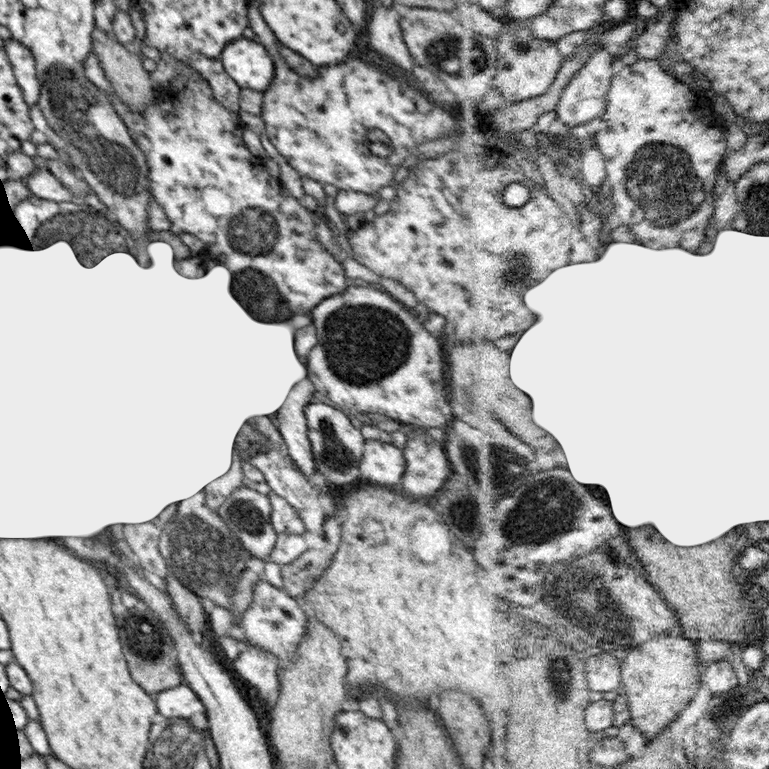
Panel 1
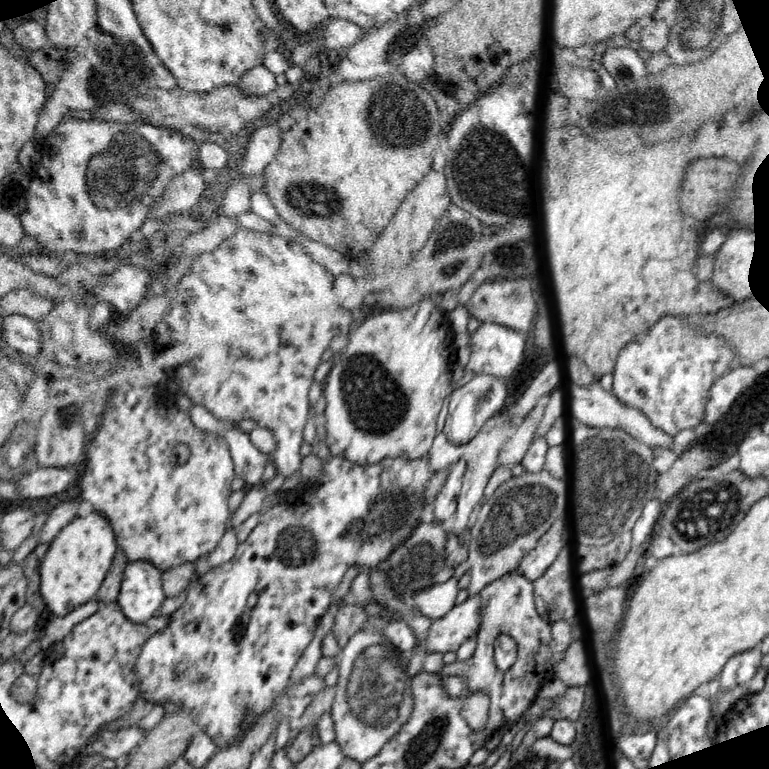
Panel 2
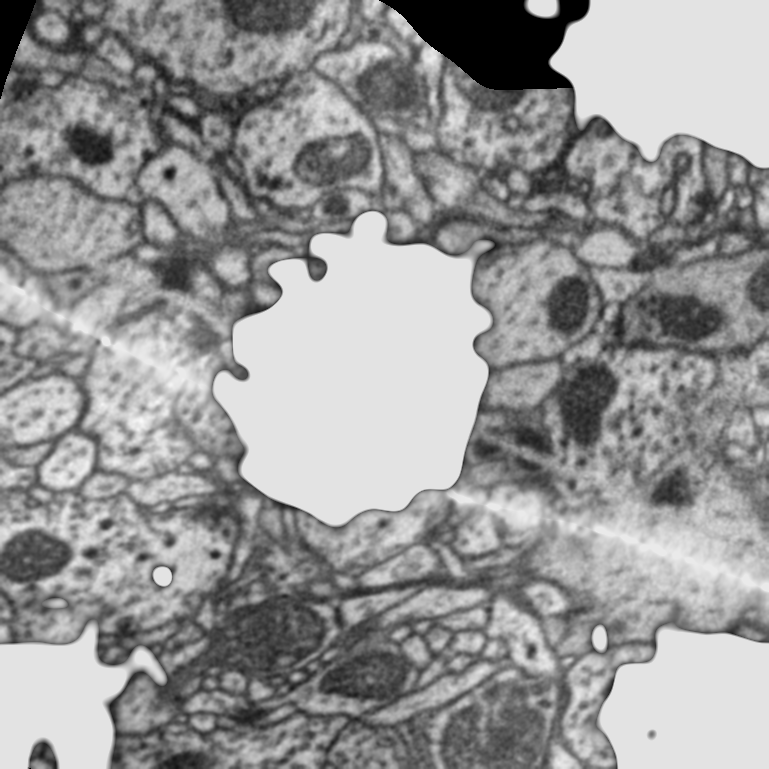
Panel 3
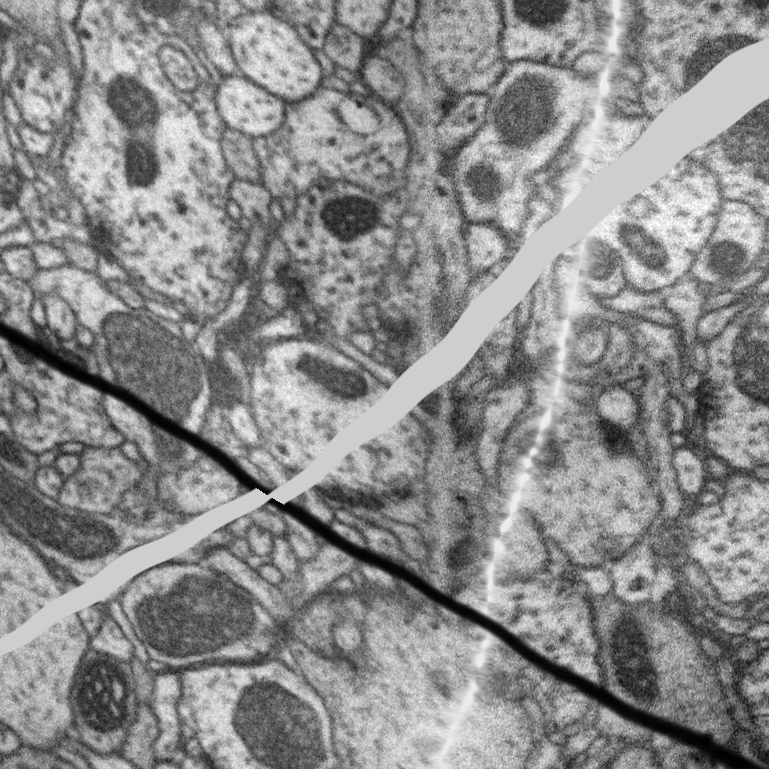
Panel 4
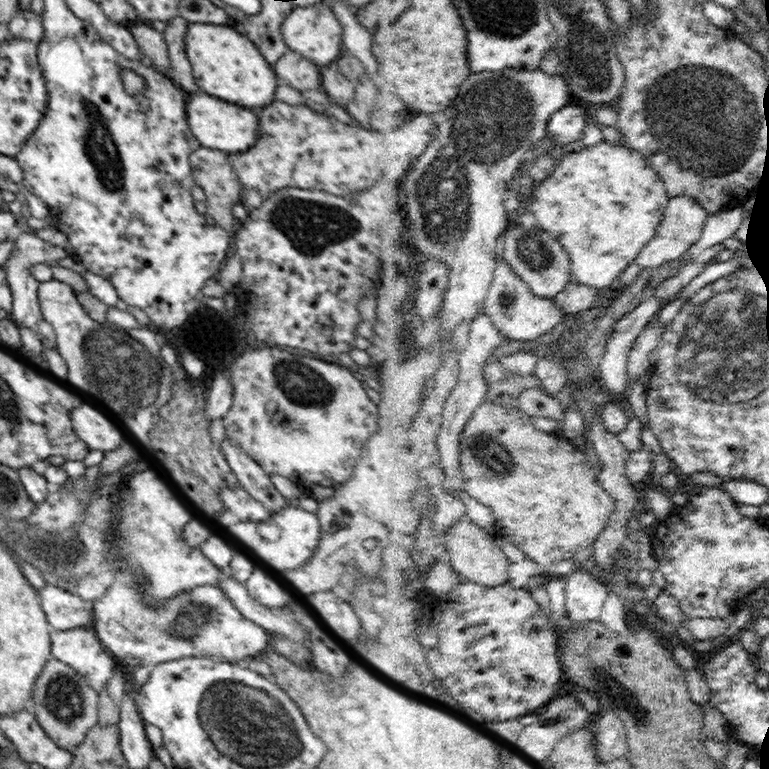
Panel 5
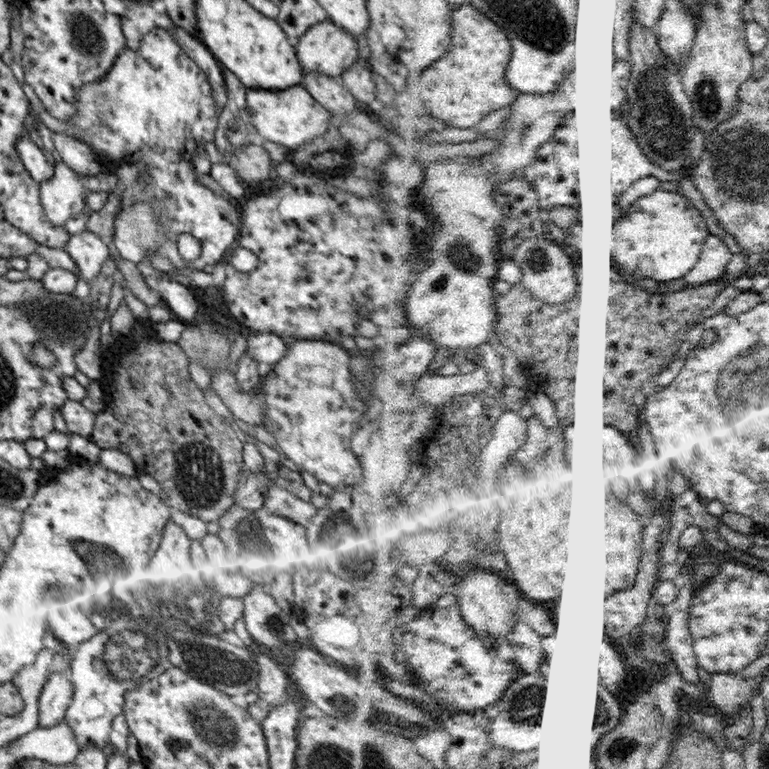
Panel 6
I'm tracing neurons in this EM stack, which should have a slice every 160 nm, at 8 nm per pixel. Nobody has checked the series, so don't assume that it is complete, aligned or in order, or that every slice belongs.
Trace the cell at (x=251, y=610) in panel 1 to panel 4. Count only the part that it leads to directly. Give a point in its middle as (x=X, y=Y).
(x=266, y=733)

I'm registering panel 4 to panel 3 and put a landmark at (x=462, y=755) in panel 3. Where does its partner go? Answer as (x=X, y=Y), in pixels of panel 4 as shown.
(x=145, y=590)

